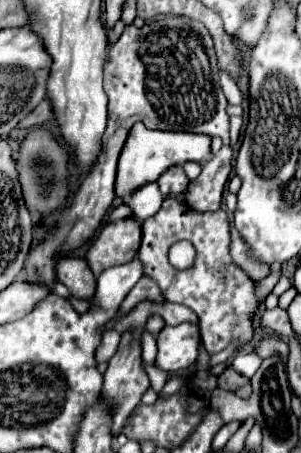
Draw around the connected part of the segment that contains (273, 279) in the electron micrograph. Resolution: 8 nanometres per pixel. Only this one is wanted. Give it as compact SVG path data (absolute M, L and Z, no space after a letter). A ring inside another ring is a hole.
M279 270L256 282L257 294L260 300L264 300L272 292L281 276L282 272Z

